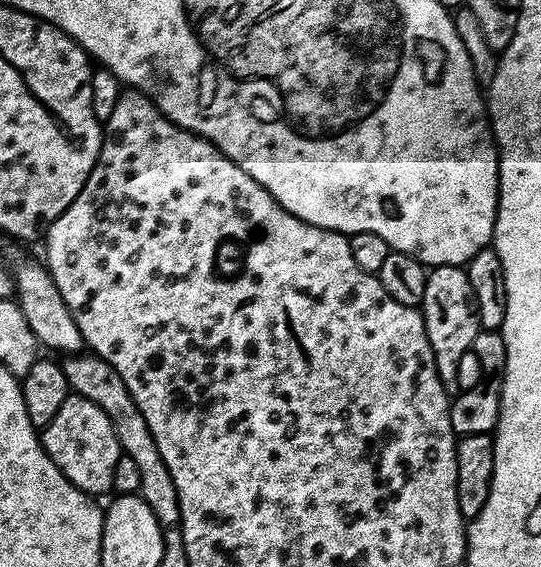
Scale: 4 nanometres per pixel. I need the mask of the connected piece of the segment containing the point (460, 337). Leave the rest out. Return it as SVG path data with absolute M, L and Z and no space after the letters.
M439 264L431 267L426 278L420 311L442 385L446 387L447 393L457 393L460 388L458 367L461 366L462 359L473 349L474 339L480 331L478 306L474 302L474 291L466 268L456 264Z

